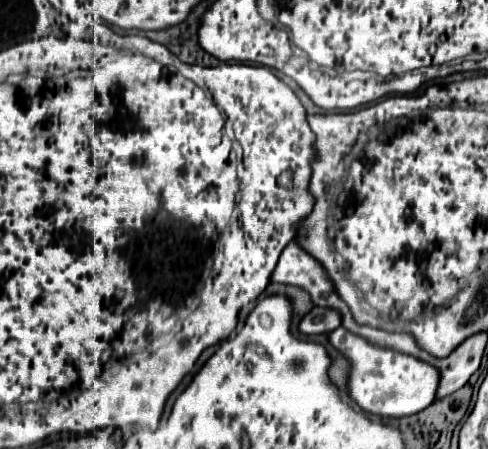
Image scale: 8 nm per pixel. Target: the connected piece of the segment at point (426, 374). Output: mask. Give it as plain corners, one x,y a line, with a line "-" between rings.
342,326
330,334
330,342
352,362
348,388
350,388
350,396
364,412
402,418
402,416
416,414
434,402
440,374
430,364
414,356
400,354
396,350
372,344
366,338
352,334

